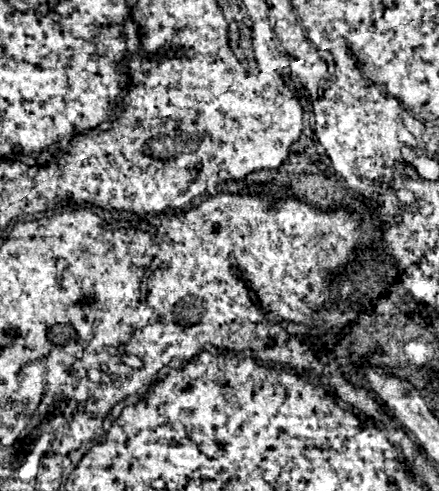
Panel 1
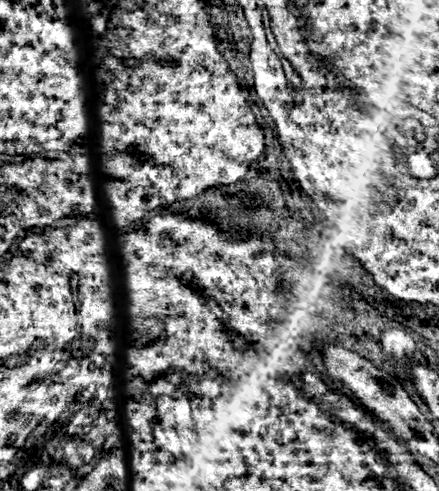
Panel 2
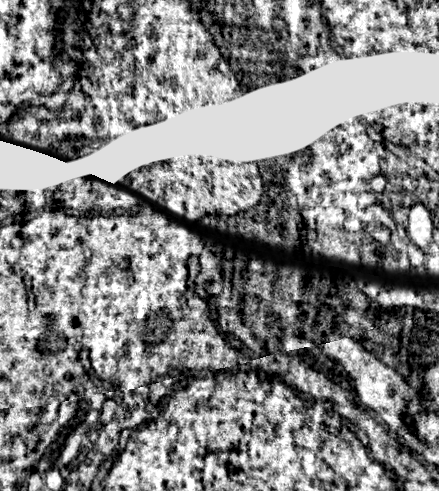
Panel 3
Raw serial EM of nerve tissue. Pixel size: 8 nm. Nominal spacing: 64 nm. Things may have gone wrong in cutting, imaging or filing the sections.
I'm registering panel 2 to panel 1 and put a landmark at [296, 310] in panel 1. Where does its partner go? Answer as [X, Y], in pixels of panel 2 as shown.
[270, 328]

